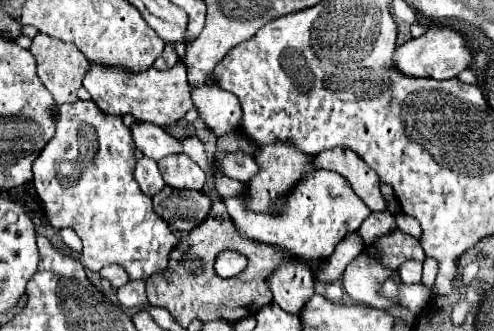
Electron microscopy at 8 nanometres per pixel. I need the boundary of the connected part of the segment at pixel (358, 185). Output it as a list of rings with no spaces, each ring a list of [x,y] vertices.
[[[344,147],[322,151],[314,157],[318,169],[340,173],[352,187],[352,191],[368,205],[370,211],[386,211],[386,201],[380,195],[378,175],[354,153]]]

